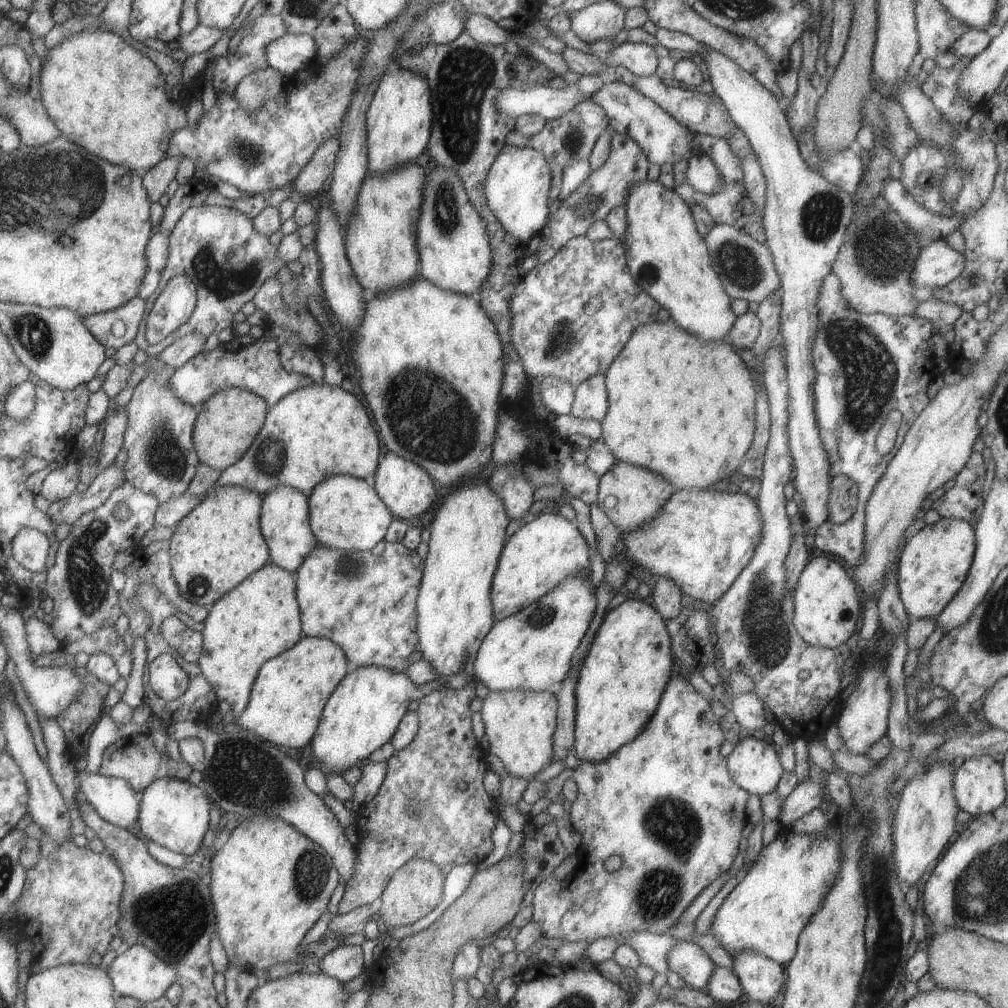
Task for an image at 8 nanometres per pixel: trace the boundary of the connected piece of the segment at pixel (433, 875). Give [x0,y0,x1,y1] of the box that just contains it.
[378,859,445,927]

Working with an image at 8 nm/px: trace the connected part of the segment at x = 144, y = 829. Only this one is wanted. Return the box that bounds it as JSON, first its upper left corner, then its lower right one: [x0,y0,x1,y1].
[137,779,211,857]

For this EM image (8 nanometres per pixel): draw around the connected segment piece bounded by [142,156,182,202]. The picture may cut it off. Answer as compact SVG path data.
M175 156L162 159L158 164L143 172L143 185L151 202L159 202L166 192L168 184L177 175L182 157Z

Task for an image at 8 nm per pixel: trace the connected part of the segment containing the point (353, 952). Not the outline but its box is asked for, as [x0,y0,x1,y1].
[320,945,364,983]

